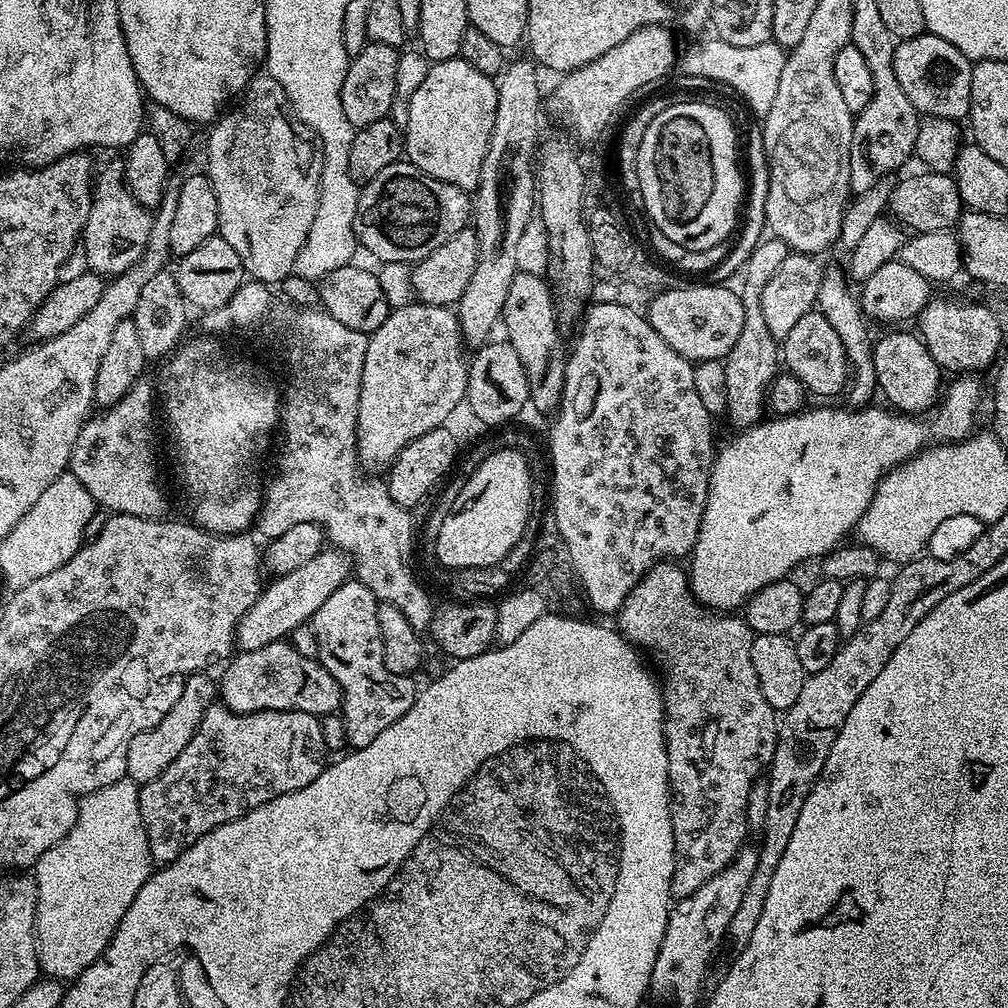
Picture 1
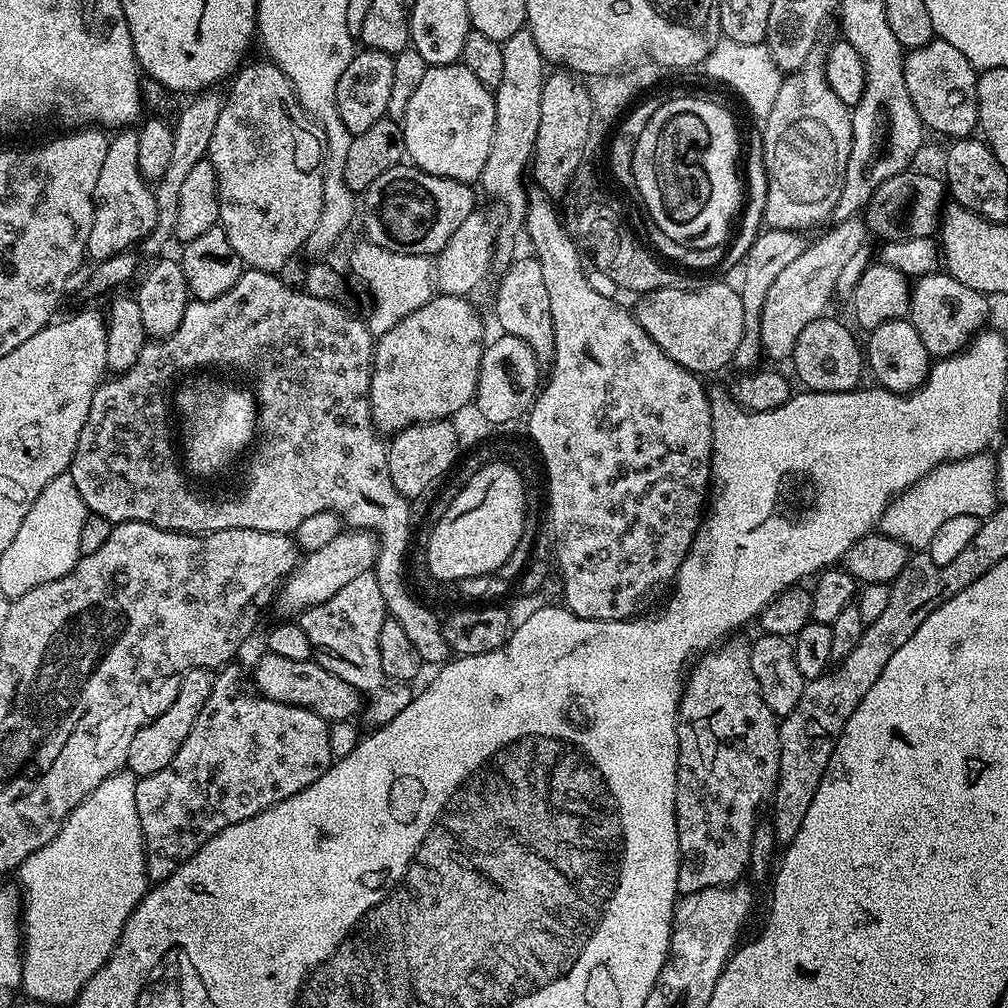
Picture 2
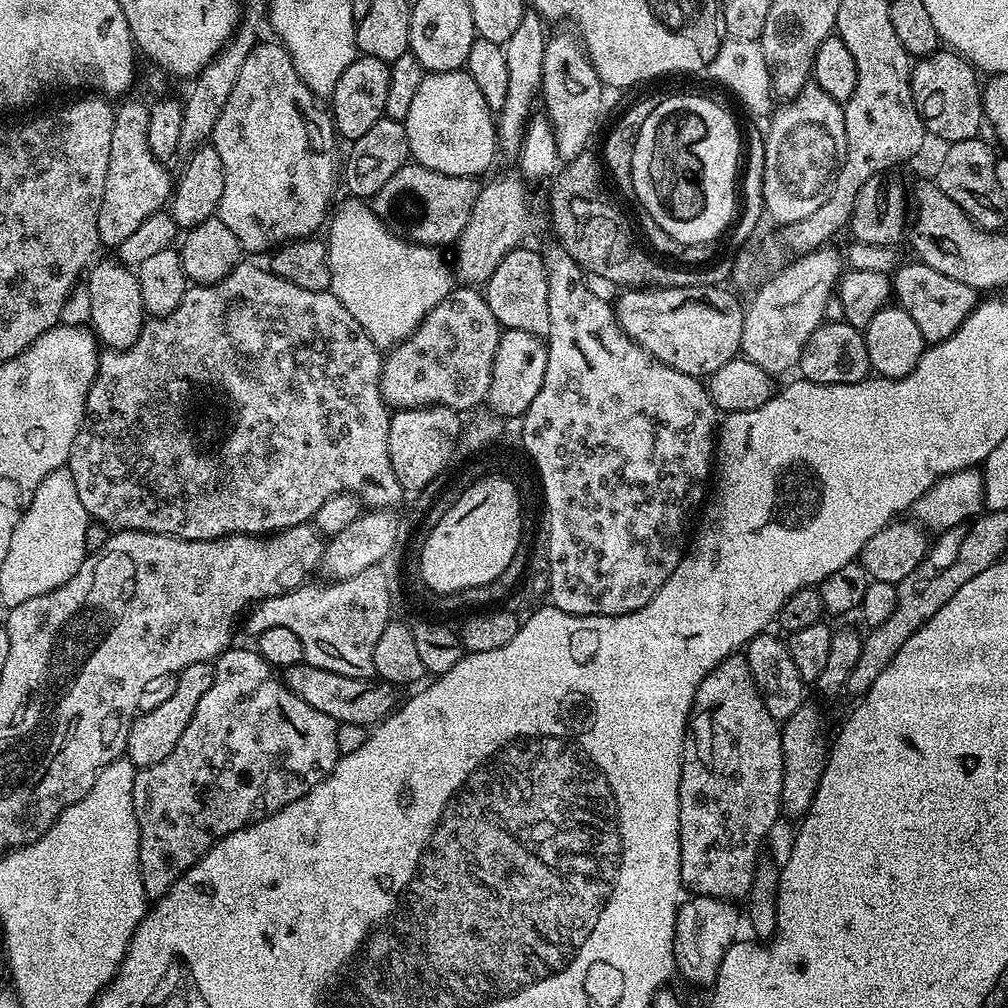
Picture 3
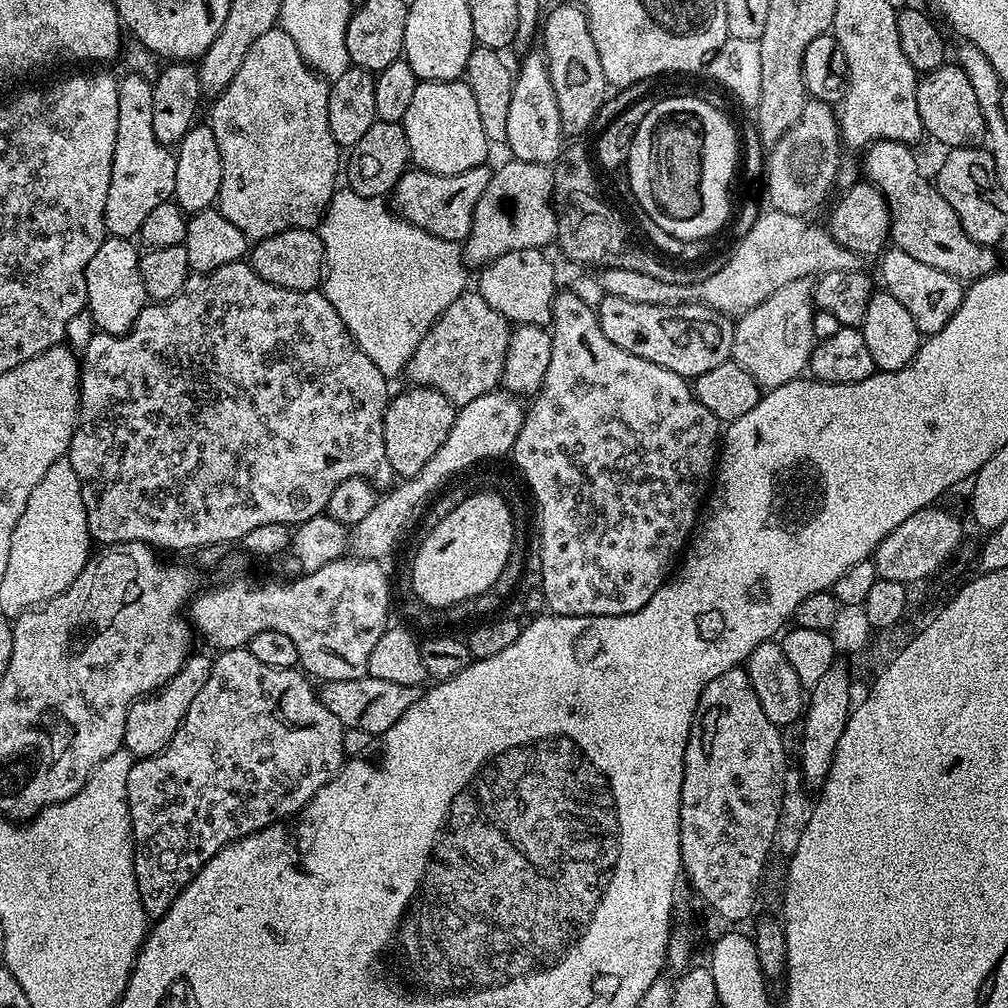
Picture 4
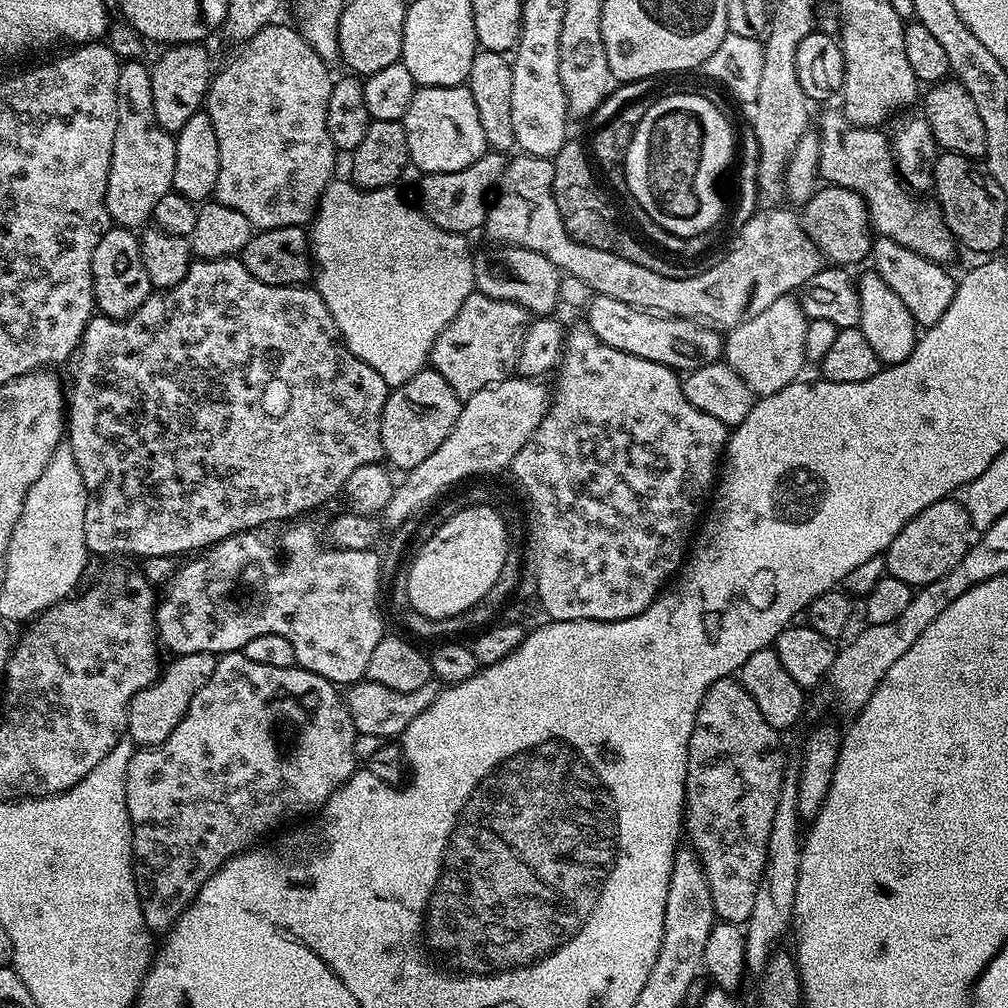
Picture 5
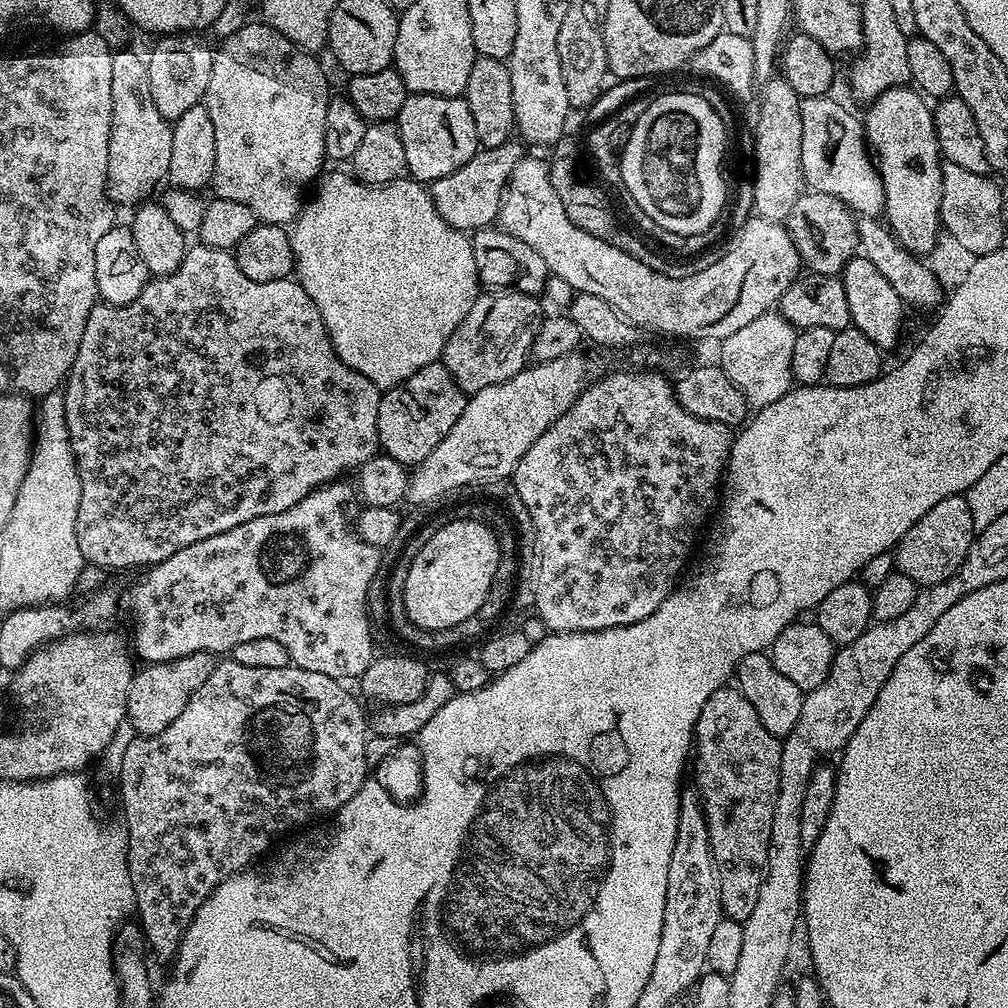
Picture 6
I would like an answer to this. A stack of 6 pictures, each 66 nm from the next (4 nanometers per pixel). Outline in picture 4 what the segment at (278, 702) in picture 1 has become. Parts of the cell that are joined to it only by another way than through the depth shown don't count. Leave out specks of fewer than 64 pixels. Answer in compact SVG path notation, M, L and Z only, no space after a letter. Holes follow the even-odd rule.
M370 675L349 680L325 680L319 685L318 691L321 702L334 713L334 718L338 718L338 722L342 722L345 728L366 730L366 734L373 738L383 737L384 732L390 730L390 726L394 726L394 722L398 722L398 718L402 718L402 714L406 714L406 710L410 710L410 706L414 706L414 702L418 702L422 695L421 689L417 686L402 686L398 682L386 682L383 678L374 678Z

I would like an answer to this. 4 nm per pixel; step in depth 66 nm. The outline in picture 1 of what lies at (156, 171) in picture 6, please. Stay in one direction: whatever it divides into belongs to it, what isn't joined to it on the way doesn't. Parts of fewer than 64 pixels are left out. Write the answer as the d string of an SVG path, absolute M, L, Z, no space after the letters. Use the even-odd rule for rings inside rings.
M108 164L99 169L92 189L90 214L86 218L82 237L82 252L88 259L87 267L105 278L121 276L142 258L146 242L150 238L153 213L136 201L124 182L124 165Z

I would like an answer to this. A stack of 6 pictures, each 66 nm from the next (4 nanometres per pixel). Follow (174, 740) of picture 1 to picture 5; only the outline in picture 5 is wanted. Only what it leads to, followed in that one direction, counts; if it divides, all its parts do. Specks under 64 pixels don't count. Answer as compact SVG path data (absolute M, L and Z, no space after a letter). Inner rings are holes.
M195 652L169 659L163 665L156 681L134 694L128 707L127 739L140 748L157 748L170 734L174 734L174 726L182 722L190 702L194 702L194 694L210 682L210 674L214 674L217 657L210 652Z

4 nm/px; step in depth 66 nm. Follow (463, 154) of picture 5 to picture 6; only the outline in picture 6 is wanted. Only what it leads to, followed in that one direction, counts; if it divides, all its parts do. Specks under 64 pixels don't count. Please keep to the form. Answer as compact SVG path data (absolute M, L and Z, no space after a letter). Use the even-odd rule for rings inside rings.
M409 95L400 110L398 127L406 150L406 172L414 180L431 182L446 178L446 174L466 166L478 151L474 117L460 96Z

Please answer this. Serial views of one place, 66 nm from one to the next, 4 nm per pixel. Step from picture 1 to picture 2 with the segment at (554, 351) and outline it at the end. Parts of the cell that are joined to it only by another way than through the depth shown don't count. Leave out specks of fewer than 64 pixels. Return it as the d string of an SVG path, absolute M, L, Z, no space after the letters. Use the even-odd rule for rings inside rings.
M534 258L528 260L513 259L500 274L500 285L496 288L496 320L500 323L499 331L506 336L522 338L530 350L542 362L551 361L554 354L554 318L550 318L550 298L546 295L546 282L542 279L542 266Z

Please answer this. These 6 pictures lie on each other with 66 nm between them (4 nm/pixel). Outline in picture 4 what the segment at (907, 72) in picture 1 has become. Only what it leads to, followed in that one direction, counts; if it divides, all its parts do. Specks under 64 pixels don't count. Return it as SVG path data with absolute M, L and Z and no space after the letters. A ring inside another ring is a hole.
M945 62L932 72L925 72L916 81L918 114L925 133L949 148L979 148L984 143L984 119L978 97L970 87L970 80L955 63Z

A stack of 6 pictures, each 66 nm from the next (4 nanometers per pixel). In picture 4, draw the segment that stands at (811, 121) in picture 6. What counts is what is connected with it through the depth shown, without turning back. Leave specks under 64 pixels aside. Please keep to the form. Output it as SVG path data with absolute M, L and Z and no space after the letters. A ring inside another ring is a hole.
M878 140L869 144L862 152L863 179L875 186L888 204L891 243L906 250L910 258L926 262L926 266L934 266L934 270L942 270L961 282L971 282L996 271L997 249L974 242L974 238L970 238L970 234L962 230L962 224L958 222L958 216L951 209L950 202L942 198L942 194L929 177L927 180L920 173L912 151L906 144L898 144L893 140Z

